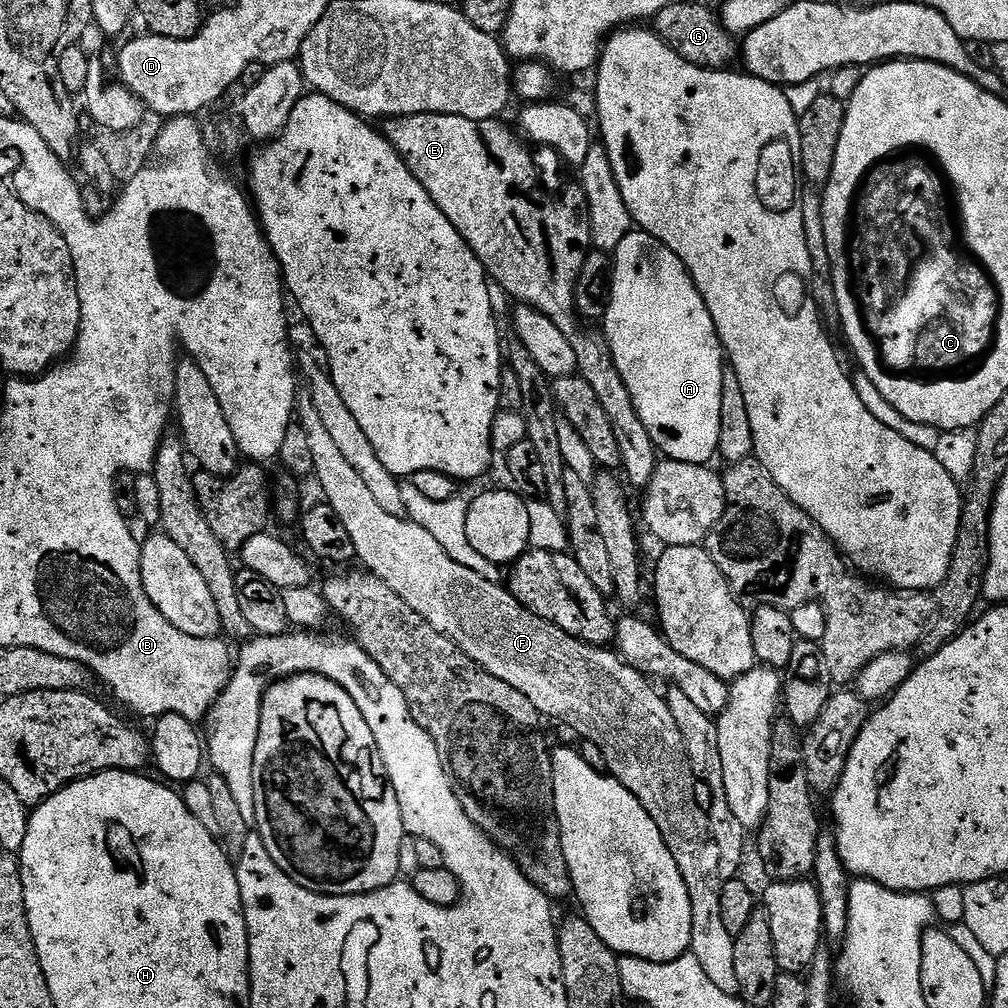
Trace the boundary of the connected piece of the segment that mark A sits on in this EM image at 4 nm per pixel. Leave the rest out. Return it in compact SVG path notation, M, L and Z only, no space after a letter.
M633 230L622 238L622 242L616 248L612 262L612 291L608 298L608 313L602 321L602 331L608 337L608 345L614 358L614 366L618 366L618 374L622 374L622 382L626 382L626 390L630 390L630 398L634 398L634 406L638 410L638 418L642 418L642 426L650 434L650 438L656 443L657 449L667 459L678 462L690 462L691 464L708 464L711 456L717 455L718 429L722 423L722 378L726 371L726 357L724 348L714 326L714 318L710 318L710 310L706 310L706 302L694 286L692 275L686 270L686 266L662 242L658 242L648 232Z

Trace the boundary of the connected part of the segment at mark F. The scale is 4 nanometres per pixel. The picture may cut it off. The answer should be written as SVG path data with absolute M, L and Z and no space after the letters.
M306 394L298 400L298 423L302 430L306 430L310 454L314 454L314 480L320 483L320 488L324 491L323 499L334 510L334 514L338 514L342 526L346 526L346 531L354 542L356 560L364 563L363 567L371 575L378 577L383 584L388 584L390 590L394 590L394 594L398 594L398 598L402 598L410 610L418 613L425 624L434 626L434 630L443 636L449 636L475 664L494 674L494 678L510 682L514 690L522 690L522 694L534 702L541 717L561 720L562 723L569 724L580 738L594 742L594 746L602 750L605 769L618 782L622 782L622 786L626 786L626 790L630 790L638 802L642 802L646 814L654 818L654 826L662 830L662 838L666 846L670 846L670 854L674 854L674 862L678 862L678 870L682 870L682 882L686 882L686 890L690 894L690 910L694 918L690 955L698 958L702 971L710 978L710 982L714 982L714 986L718 986L718 990L731 996L737 995L740 987L738 973L734 970L734 938L722 922L718 846L710 834L708 813L698 806L694 796L697 778L692 772L678 722L674 722L674 714L670 714L667 699L652 689L653 681L649 677L631 668L615 651L582 642L566 634L566 630L538 618L522 607L503 583L495 584L485 573L470 570L467 566L462 566L462 562L454 562L454 558L450 558L450 554L446 554L446 550L442 550L442 546L438 546L438 542L427 530L422 530L422 526L413 520L386 514L370 490L366 490L366 482L362 482L358 470L354 470L354 466L342 458L338 445L332 441L326 426L322 426L318 419L314 402Z

